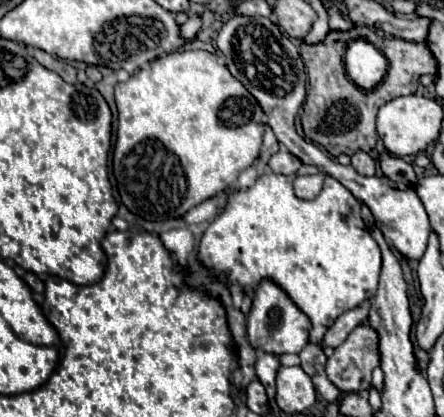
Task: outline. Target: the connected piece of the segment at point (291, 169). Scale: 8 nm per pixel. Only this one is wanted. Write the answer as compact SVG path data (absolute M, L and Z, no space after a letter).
M280 150L270 158L268 166L274 174L296 174L300 170L302 162L294 154L290 154L288 150Z

